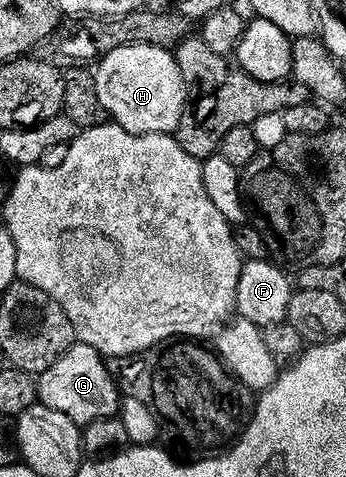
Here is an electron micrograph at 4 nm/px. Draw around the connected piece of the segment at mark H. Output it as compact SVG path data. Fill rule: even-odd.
M122 44L120 48L112 48L102 57L97 75L96 86L102 107L112 112L114 119L123 127L131 129L136 134L145 132L174 133L182 125L185 109L189 104L187 83L183 80L183 72L179 68L179 61L174 51L166 47L153 44Z

